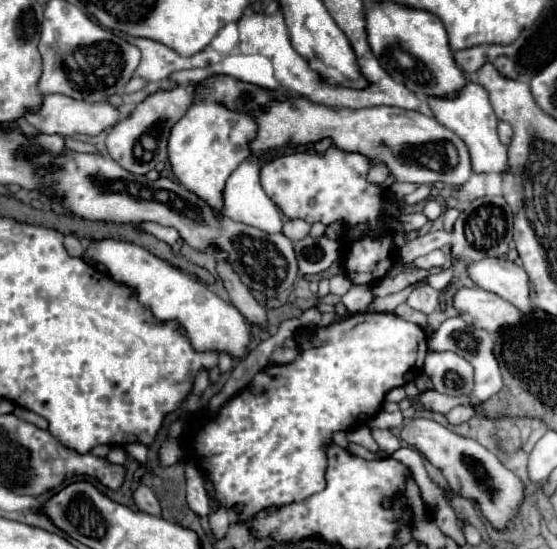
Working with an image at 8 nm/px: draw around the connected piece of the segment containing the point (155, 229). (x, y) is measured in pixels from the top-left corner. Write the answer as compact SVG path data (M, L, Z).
M144 221L144 223L136 223L136 229L138 231L144 231L144 233L150 233L150 235L154 235L156 239L160 239L160 241L164 241L168 245L174 245L178 241L178 237L180 237L176 229L162 227L162 225L154 222Z

